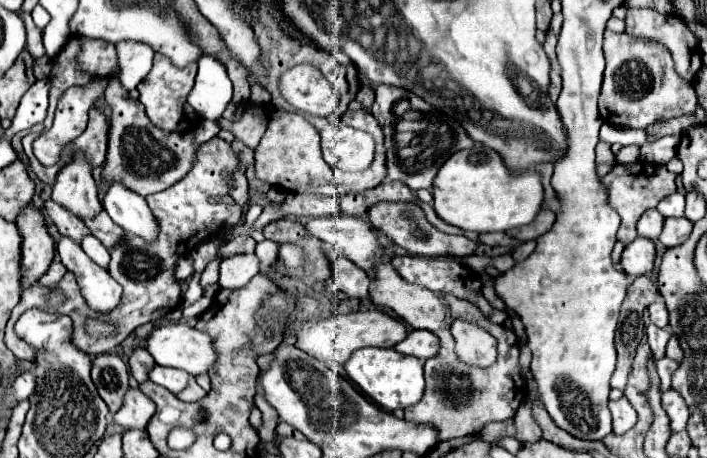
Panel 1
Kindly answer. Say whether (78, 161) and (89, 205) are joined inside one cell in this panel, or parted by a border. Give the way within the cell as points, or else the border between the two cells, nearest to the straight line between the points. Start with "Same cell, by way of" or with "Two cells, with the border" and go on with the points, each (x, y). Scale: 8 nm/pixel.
Same cell, by way of (91, 196)

